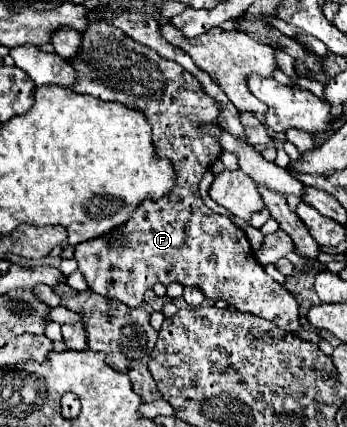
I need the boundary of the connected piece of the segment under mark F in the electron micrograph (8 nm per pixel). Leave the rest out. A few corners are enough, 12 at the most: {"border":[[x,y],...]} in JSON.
{"border":[[104,20],[72,92],[152,126],[176,186],[74,248],[88,288],[140,306],[198,288],[304,340],[298,304],[200,198],[220,102]]}

